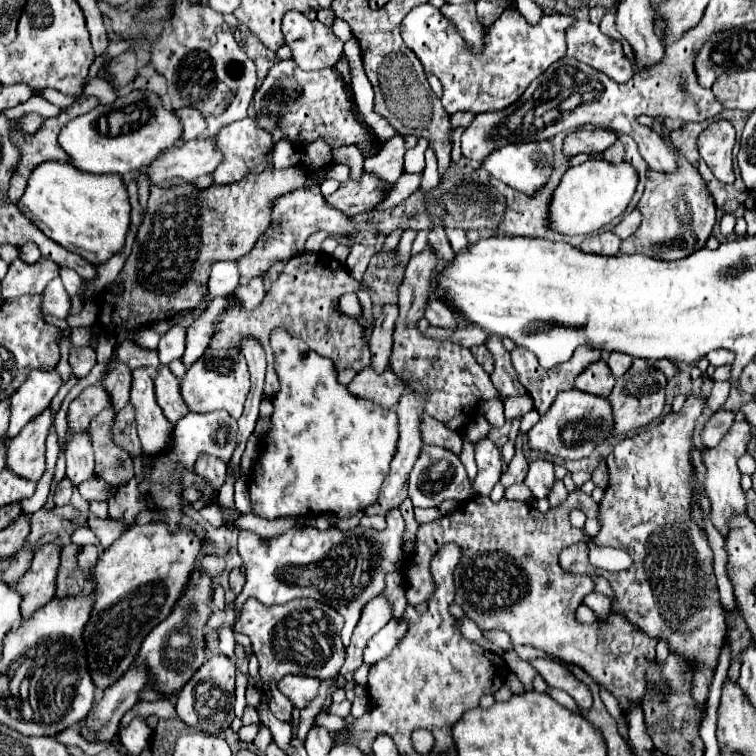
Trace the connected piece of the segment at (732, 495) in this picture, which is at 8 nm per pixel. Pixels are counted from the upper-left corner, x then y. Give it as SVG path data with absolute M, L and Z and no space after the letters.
M734 422L734 426L728 430L728 434L722 438L722 442L704 452L704 464L706 464L706 494L712 504L712 522L718 528L722 536L728 532L728 518L732 512L746 512L746 496L740 488L740 470L738 470L738 458L748 452L748 442L752 438L750 424L748 422Z

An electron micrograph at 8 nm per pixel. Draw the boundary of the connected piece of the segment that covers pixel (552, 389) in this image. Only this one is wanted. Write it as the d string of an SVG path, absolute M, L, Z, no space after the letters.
M516 346L516 348L510 352L510 356L512 356L512 364L514 364L514 368L516 368L516 374L518 374L520 384L528 390L528 394L530 394L532 400L534 400L534 410L536 410L538 414L544 414L544 412L552 406L552 402L554 402L554 398L556 398L558 392L562 392L562 390L572 390L572 388L574 388L574 378L576 378L586 366L590 366L592 362L596 362L596 360L600 358L600 352L594 350L594 348L590 348L590 346L580 346L580 348L576 348L574 356L572 356L568 362L564 362L564 364L560 364L560 366L554 366L552 370L544 370L544 368L538 364L536 356L534 356L530 350L524 350L524 348L520 348L520 346Z

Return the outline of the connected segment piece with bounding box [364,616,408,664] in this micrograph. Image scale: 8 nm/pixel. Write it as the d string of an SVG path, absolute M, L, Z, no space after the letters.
M400 616L396 620L390 620L380 632L376 632L366 648L364 648L364 662L366 664L374 664L380 658L388 656L400 642L400 638L404 638L404 634L408 634L408 622Z

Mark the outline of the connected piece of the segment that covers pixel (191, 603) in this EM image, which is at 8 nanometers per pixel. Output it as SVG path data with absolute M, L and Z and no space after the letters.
M194 570L192 582L180 602L174 606L172 614L156 626L148 638L142 642L140 658L136 662L148 666L152 676L156 678L156 688L170 696L174 690L182 688L190 676L204 664L204 626L206 618L212 612L212 580L208 580L200 570Z

